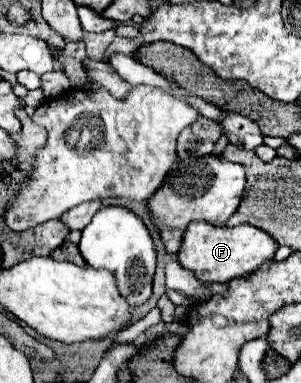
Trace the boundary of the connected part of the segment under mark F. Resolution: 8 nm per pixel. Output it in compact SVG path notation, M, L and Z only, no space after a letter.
M191 222L183 234L177 260L183 268L191 270L201 282L231 282L237 276L255 272L263 262L271 260L277 252L277 242L259 228L253 226L235 226L235 228L217 228L205 222Z

